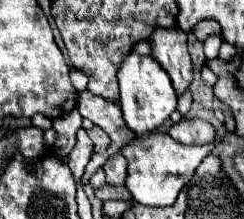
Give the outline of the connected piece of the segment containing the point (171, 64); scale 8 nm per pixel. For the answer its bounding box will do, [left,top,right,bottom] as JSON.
[150,29,192,95]

